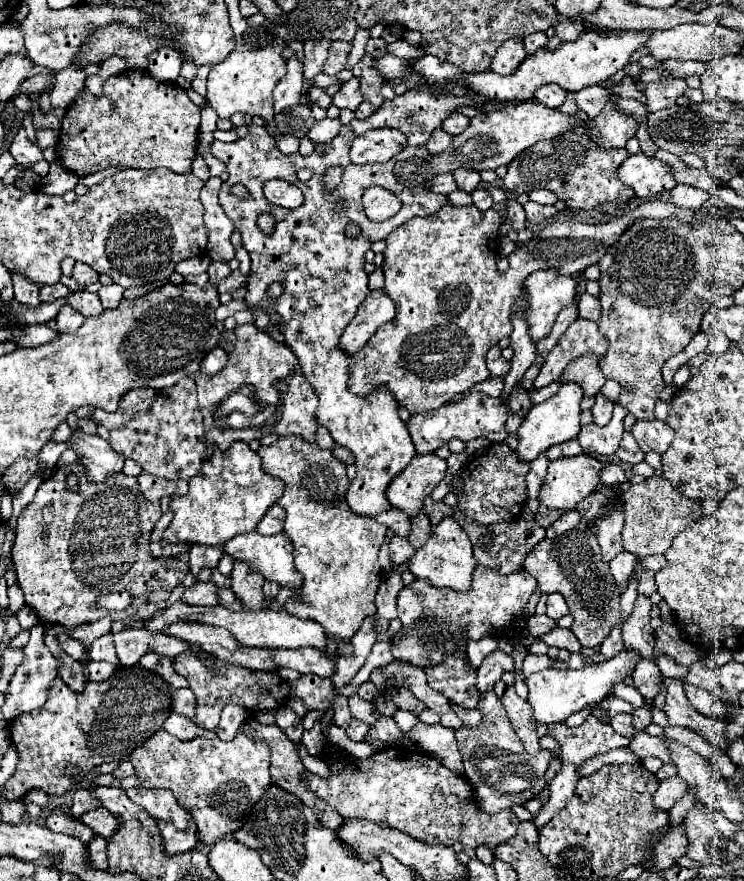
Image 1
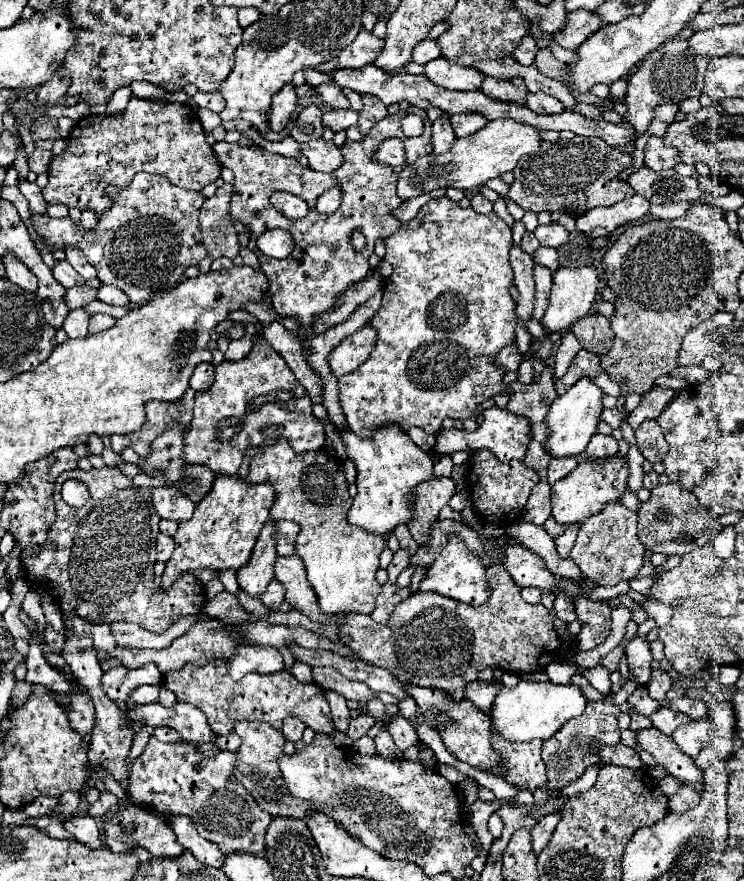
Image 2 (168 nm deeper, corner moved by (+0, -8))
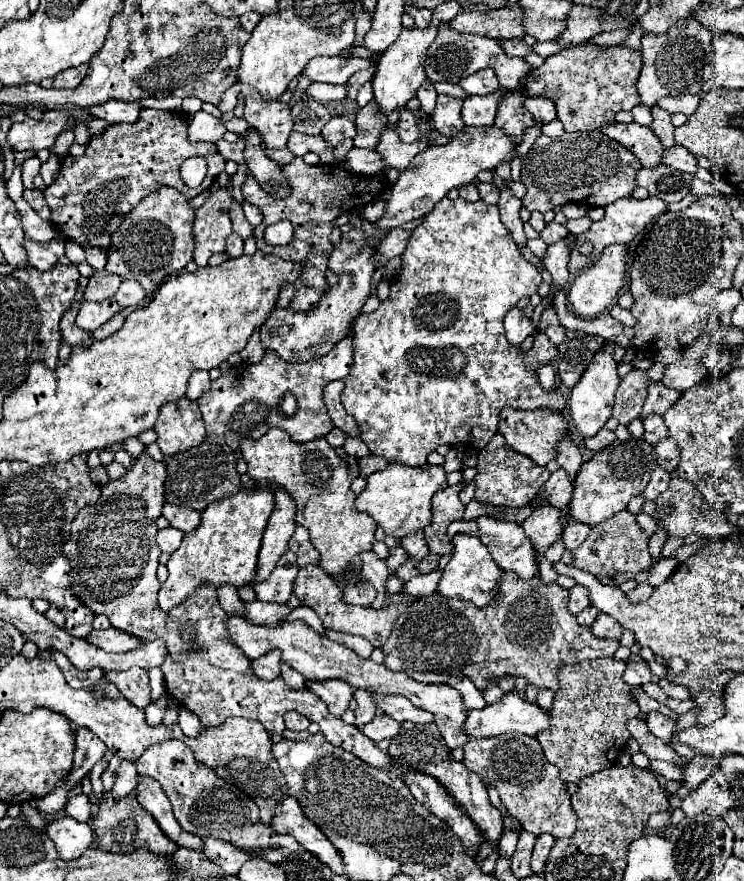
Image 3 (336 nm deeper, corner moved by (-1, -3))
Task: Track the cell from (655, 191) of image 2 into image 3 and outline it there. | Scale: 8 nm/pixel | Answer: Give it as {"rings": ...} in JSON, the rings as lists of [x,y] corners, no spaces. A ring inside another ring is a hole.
{"rings":[[[667,165],[643,167],[635,179],[639,187],[645,187],[649,191],[649,195],[655,195],[667,203],[681,201],[691,191],[693,181],[691,175]]]}

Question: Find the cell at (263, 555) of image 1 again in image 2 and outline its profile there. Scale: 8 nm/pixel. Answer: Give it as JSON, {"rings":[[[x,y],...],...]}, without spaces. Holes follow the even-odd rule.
{"rings":[[[278,556],[276,560],[276,580],[286,586],[286,602],[300,610],[308,618],[322,624],[342,624],[344,616],[324,614],[318,606],[318,598],[310,582],[306,580],[306,568],[300,556]]]}

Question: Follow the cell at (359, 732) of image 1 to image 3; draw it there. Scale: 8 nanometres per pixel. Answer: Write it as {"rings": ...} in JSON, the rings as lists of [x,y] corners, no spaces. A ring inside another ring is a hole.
{"rings":[[[355,689],[355,701],[357,701],[357,709],[355,709],[355,717],[357,717],[357,723],[355,727],[361,729],[363,725],[367,725],[373,717],[375,717],[375,703],[371,699],[371,695],[363,689]]]}

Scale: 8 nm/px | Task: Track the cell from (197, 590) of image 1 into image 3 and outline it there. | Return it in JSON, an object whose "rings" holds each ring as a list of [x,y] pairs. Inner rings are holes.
{"rings":[[[259,599],[243,601],[243,607],[245,607],[245,619],[251,623],[257,623],[257,625],[277,625],[291,611],[291,607],[287,607],[287,605],[265,603]]]}

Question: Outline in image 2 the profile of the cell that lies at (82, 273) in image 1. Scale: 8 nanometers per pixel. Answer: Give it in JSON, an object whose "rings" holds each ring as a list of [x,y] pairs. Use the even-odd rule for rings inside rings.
{"rings":[[[66,260],[56,262],[56,264],[52,266],[52,276],[54,276],[56,282],[62,284],[64,288],[72,288],[72,286],[84,284],[84,278],[82,278]]]}

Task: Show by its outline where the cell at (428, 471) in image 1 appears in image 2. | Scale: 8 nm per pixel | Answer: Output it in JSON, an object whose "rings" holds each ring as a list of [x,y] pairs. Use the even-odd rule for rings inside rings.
{"rings":[[[434,478],[426,484],[418,484],[414,490],[414,520],[408,524],[414,540],[424,546],[430,538],[430,528],[438,520],[440,508],[456,494],[452,478]]]}

